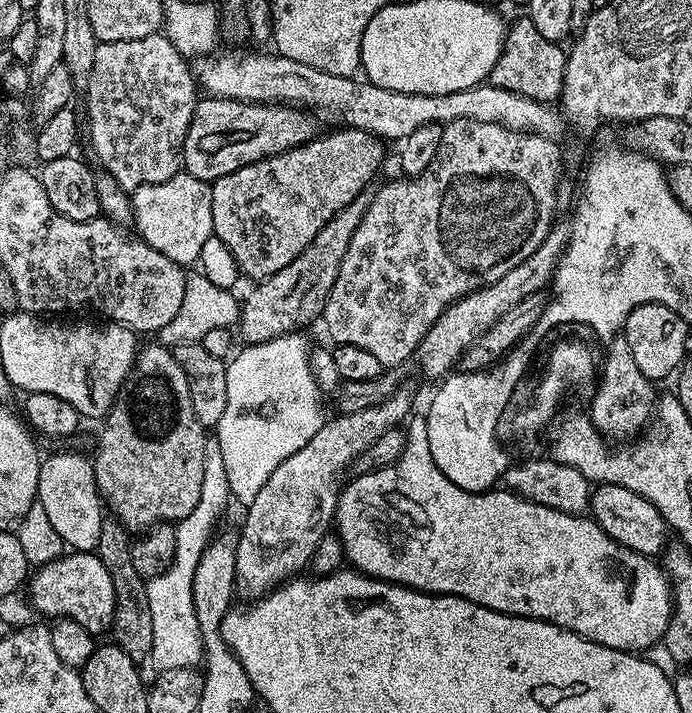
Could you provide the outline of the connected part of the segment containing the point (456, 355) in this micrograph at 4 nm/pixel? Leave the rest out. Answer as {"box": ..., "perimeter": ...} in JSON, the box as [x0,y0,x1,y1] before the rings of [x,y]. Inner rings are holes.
{"box":[414,223,572,382],"perimeter":[[[560,223],[553,225],[542,246],[538,246],[538,250],[534,250],[534,254],[530,254],[526,262],[514,266],[514,270],[498,278],[498,282],[489,284],[486,288],[479,288],[477,292],[471,292],[469,296],[464,296],[460,300],[455,300],[436,319],[434,326],[430,326],[423,342],[417,346],[414,353],[414,364],[420,367],[420,372],[426,379],[436,380],[435,382],[443,381],[459,365],[463,352],[482,334],[486,334],[486,330],[490,330],[490,326],[494,326],[494,322],[498,322],[498,318],[502,318],[502,314],[506,314],[510,306],[522,302],[522,298],[527,296],[535,297],[536,292],[542,291],[543,288],[545,291],[551,285],[552,275],[556,273],[560,256],[567,250],[572,237],[571,223]]]}

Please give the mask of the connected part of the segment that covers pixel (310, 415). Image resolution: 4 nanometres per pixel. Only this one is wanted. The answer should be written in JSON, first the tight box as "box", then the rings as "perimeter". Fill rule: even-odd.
{"box":[214,332,326,506],"perimeter":[[[291,332],[289,336],[279,336],[270,342],[250,344],[241,347],[227,361],[226,370],[226,410],[222,413],[222,422],[214,429],[214,439],[222,450],[222,464],[226,466],[226,478],[230,482],[232,500],[247,506],[254,502],[258,490],[266,486],[270,474],[290,458],[324,425],[326,413],[320,401],[322,389],[312,373],[310,343],[300,332]]]}

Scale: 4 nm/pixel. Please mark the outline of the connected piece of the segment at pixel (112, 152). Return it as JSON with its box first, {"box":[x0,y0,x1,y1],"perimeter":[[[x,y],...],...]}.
{"box":[88,34,198,190],"perimeter":[[[157,34],[150,38],[134,38],[131,42],[106,42],[105,44],[97,43],[94,50],[94,70],[90,70],[88,87],[88,140],[92,143],[92,152],[96,155],[95,163],[101,164],[103,171],[109,176],[113,176],[125,190],[135,190],[144,184],[157,184],[166,182],[174,178],[176,173],[182,168],[182,153],[184,151],[184,139],[186,130],[190,130],[192,115],[196,109],[198,99],[198,81],[190,67],[189,61],[178,51],[175,46],[168,41],[168,37],[163,34]]]}

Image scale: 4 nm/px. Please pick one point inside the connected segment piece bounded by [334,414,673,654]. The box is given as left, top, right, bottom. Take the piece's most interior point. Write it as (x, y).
(407, 523)

